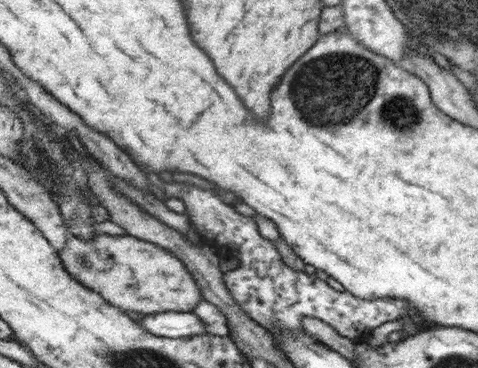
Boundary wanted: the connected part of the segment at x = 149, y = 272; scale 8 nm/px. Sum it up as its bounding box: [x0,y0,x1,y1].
[57,233,204,314]

